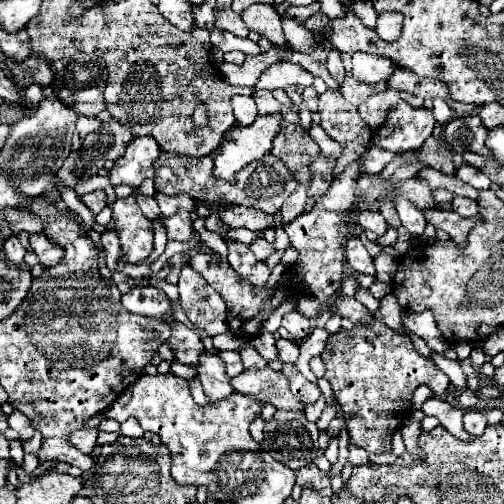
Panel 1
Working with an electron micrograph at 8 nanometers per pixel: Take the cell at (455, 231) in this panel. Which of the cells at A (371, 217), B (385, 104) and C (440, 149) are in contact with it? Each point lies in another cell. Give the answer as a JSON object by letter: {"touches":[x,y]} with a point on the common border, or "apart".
{"A":"apart","B":"apart","C":"apart"}

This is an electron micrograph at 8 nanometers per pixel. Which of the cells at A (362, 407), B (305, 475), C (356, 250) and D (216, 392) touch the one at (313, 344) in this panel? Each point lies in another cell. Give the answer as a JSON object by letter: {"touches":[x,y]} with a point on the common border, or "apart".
{"A":{"touches":[325,343]},"B":"apart","C":"apart","D":"apart"}

